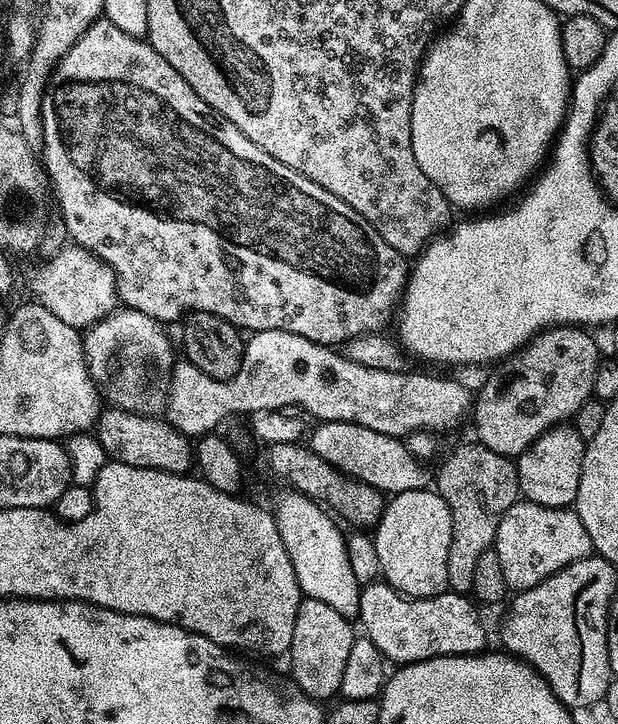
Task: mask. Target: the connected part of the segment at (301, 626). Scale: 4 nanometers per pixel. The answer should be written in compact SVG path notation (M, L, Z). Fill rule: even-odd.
M301 599L298 614L294 618L294 638L286 656L292 659L291 680L311 700L325 702L339 693L350 646L354 646L357 637L357 633L352 632L352 624L349 617L338 614L338 610L334 610L334 606L326 606L326 602Z

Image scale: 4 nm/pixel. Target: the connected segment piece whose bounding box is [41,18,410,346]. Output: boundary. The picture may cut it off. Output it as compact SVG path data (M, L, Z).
M106 18L96 20L70 46L70 50L52 69L52 74L48 77L47 87L44 90L44 101L41 104L41 120L44 127L42 167L47 179L50 181L51 191L54 193L55 207L56 204L60 207L59 219L64 224L67 235L73 245L80 245L85 250L92 252L98 259L112 268L113 273L116 275L116 292L119 296L119 303L125 309L141 311L142 314L149 315L150 318L161 322L169 322L168 320L176 319L179 321L181 318L188 316L189 313L209 311L210 314L216 314L240 330L248 328L247 331L249 333L261 332L262 330L286 330L290 334L298 334L302 338L310 338L310 342L315 344L327 344L329 346L343 346L349 340L354 339L355 336L379 333L381 330L386 329L384 327L387 326L388 319L390 319L389 324L393 319L394 313L397 311L404 295L404 286L407 284L410 275L410 268L406 263L405 257L401 256L398 250L394 250L394 246L390 246L390 242L386 242L386 238L382 238L382 234L378 234L376 227L370 222L366 222L366 218L362 218L362 214L358 214L358 210L354 210L346 202L342 202L342 198L334 198L334 194L330 194L330 190L318 186L318 182L310 182L310 178L290 170L290 166L282 166L282 162L278 162L278 158L270 158L270 154L266 154L266 150L254 146L254 142L250 142L250 138L246 138L246 134L242 134L242 130L238 130L238 126L234 126L225 116L220 116L210 105L202 102L202 98L198 98L198 94L194 94L194 90L190 90L190 86L182 78L182 74L178 74L178 70L174 70L174 66L170 66L170 62L166 62L166 58L162 58L162 54L154 51L147 39L126 34L126 30L118 30L118 26L114 26L114 22L110 22Z

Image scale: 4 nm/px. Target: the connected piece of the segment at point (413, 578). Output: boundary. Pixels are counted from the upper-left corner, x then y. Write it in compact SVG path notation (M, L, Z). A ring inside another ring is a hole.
M431 487L406 490L389 499L384 505L384 513L374 525L374 539L378 550L380 576L404 596L437 596L440 592L449 591L446 560L450 558L450 542L452 541L452 511L448 503L440 497L440 493Z

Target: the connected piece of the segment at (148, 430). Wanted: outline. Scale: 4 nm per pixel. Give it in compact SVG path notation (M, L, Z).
M108 406L101 411L94 425L96 441L102 446L105 457L135 468L157 468L163 472L188 474L194 468L194 444L180 433L167 419L155 415L140 415L121 408Z

